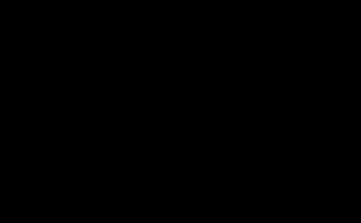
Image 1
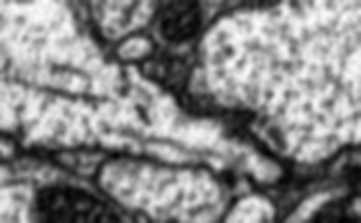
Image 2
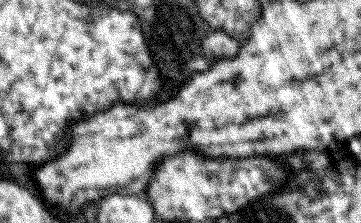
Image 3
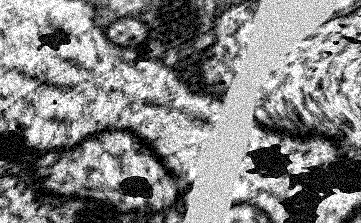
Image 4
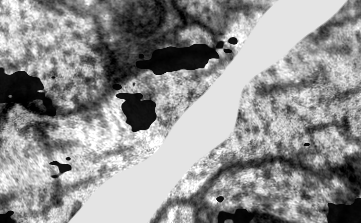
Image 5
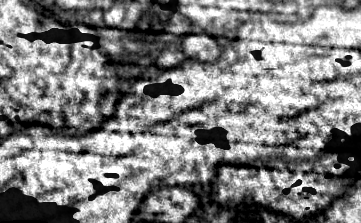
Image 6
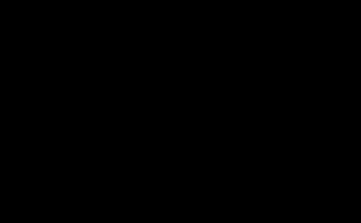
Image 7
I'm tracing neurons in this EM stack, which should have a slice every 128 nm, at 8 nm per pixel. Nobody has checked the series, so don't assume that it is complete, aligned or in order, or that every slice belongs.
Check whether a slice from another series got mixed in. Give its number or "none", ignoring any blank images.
none

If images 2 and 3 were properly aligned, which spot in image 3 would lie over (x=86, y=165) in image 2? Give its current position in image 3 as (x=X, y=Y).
(x=274, y=165)

